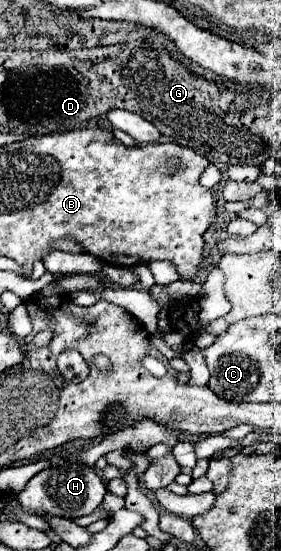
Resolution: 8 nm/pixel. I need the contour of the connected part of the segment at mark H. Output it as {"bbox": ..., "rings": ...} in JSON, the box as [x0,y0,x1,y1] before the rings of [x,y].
{"bbox":[17,462,107,518],"rings":[[[65,462],[61,466],[53,466],[47,470],[41,470],[35,478],[27,482],[23,492],[17,494],[19,506],[23,512],[31,512],[41,516],[43,512],[49,516],[59,518],[79,518],[91,514],[107,494],[107,487],[103,479],[99,477],[93,468],[77,464],[77,462]]]}

